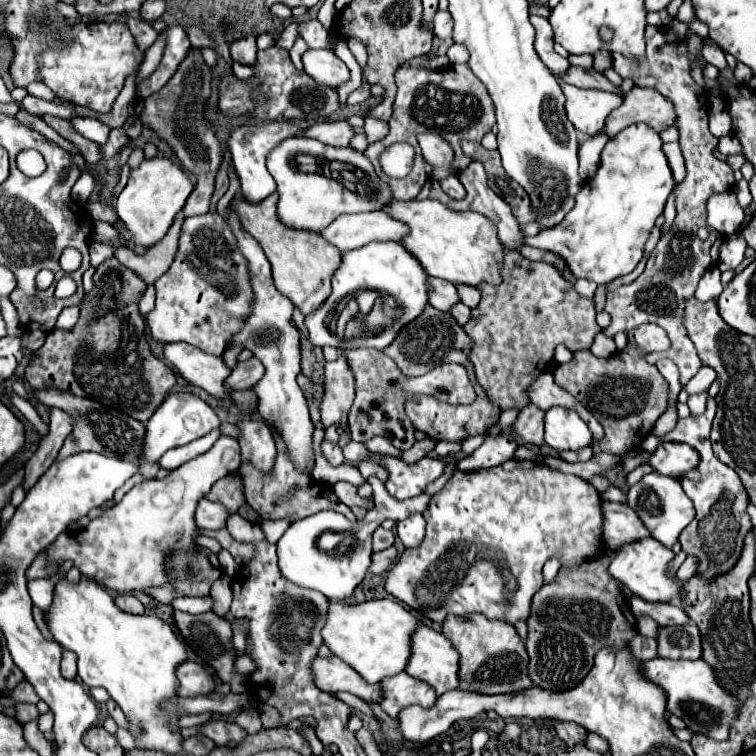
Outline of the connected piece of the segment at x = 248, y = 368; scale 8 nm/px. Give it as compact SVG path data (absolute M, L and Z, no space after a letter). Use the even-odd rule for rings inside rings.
M250 357L242 363L238 363L232 371L232 375L226 379L226 385L242 391L242 389L254 389L254 385L262 379L262 363L256 357Z

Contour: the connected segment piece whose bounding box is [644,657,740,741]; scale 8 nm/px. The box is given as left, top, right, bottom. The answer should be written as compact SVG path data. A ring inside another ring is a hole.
M658 657L644 661L644 675L656 685L662 685L668 695L666 709L672 715L686 719L686 727L690 727L694 733L708 735L716 741L724 741L730 735L730 725L734 723L734 717L738 717L740 701L734 695L726 693L722 685L718 685L718 677L714 677L714 669L710 669L706 661L672 661Z

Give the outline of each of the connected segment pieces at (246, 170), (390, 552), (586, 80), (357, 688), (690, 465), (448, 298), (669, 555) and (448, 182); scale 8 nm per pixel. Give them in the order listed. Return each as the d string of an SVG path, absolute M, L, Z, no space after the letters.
M268 121L268 123L258 123L258 125L242 125L238 127L230 137L228 137L228 147L232 153L232 163L238 173L240 185L242 185L242 195L248 203L260 203L268 195L276 191L276 183L272 175L266 169L266 155L284 139L298 135L302 129L294 123L288 121Z
M394 545L388 547L388 549L384 549L384 551L374 553L374 557L372 557L372 565L370 565L370 573L376 573L376 575L386 573L386 571L394 565L396 557L398 557L398 549L396 549Z
M570 67L566 75L560 77L562 81L582 87L582 89L602 89L602 91L610 91L610 93L622 93L618 85L610 83L602 73L598 73L596 69L582 69L582 67Z
M316 657L312 663L314 669L314 679L316 685L322 691L328 693L338 693L338 691L348 691L360 699L364 699L366 703L374 703L378 705L382 699L382 685L370 685L366 681L362 681L362 677L350 669L350 665L346 665L340 657Z
M666 441L656 449L656 453L650 457L648 463L662 475L680 477L682 473L692 471L698 465L698 461L700 457L690 445Z
M430 277L430 285L432 285L432 291L430 291L430 305L432 305L434 309L448 313L450 307L460 301L458 289L456 289L452 283Z
M640 539L634 543L628 543L616 551L614 561L610 563L610 575L616 577L622 585L626 585L634 595L646 599L646 601L660 601L660 603L670 603L670 601L682 601L682 583L668 575L668 565L674 559L674 551L666 549L662 543L656 539Z
M456 175L440 181L440 185L442 185L444 193L448 193L452 199L462 199L462 197L466 197L466 191L464 191L464 187L462 187L462 183L458 181Z

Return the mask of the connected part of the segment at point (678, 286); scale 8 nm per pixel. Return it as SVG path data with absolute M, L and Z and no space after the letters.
M648 25L646 27L646 59L644 61L632 61L632 59L626 59L624 55L620 53L612 53L612 69L620 75L620 77L632 77L636 85L640 87L654 87L656 91L660 91L662 95L666 95L674 107L676 107L676 127L680 131L680 147L682 147L682 153L684 153L684 159L686 159L686 169L688 169L688 175L686 179L676 185L674 193L676 193L676 219L672 223L672 227L668 231L662 233L656 249L650 253L648 257L648 263L646 263L646 269L644 273L630 285L622 285L614 291L608 291L606 293L606 311L610 313L612 317L612 323L604 329L604 333L608 337L614 337L618 331L626 329L634 329L638 325L644 325L644 323L658 323L662 329L666 329L670 341L672 341L672 347L668 351L664 352L652 352L646 357L646 361L651 365L655 365L659 360L672 359L676 365L678 365L678 371L680 371L680 383L686 385L694 375L696 371L702 367L702 361L700 357L696 355L696 349L694 349L694 343L688 339L686 335L686 329L682 325L682 313L684 313L684 303L694 295L696 287L698 287L698 281L700 277L704 275L706 269L718 265L718 249L722 245L722 235L718 231L708 231L708 237L706 239L700 239L698 237L698 229L700 227L706 227L706 201L712 193L716 191L726 191L726 189L732 189L734 187L734 171L728 163L716 159L714 155L714 149L718 145L718 139L708 131L708 99L704 95L704 91L696 85L696 81L692 79L690 75L690 57L688 57L688 49L686 49L686 43L678 41L678 43L668 43L662 29L660 27L654 27L654 25Z

